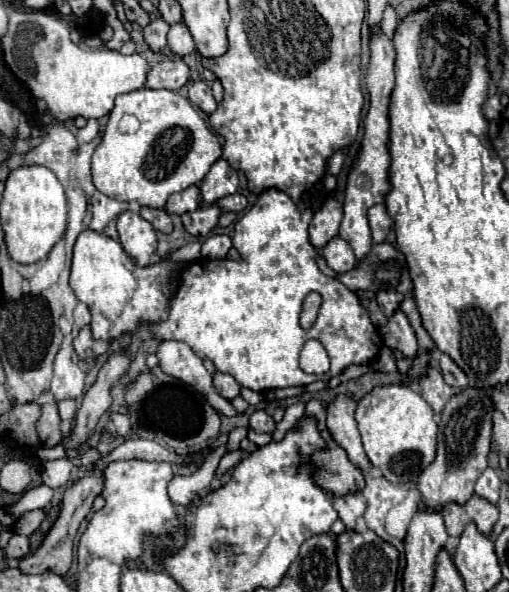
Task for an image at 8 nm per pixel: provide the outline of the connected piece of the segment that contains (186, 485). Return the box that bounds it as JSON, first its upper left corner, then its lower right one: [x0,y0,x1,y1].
[167,445,229,505]

